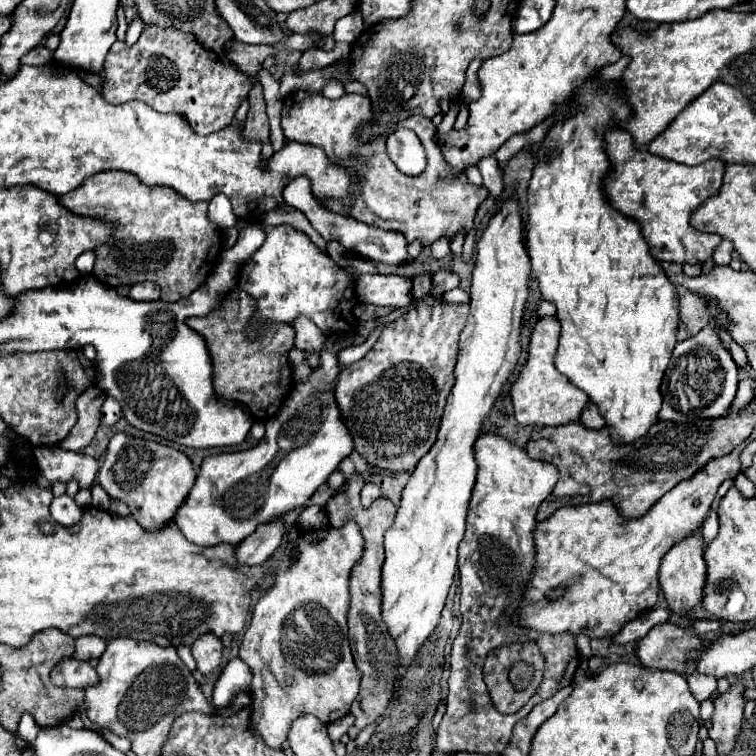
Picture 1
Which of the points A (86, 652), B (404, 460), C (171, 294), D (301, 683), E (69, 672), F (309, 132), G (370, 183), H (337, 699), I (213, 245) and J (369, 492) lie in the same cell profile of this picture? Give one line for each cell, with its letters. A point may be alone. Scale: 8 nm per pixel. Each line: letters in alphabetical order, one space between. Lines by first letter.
A
B
C I
D H
E
F G
J

